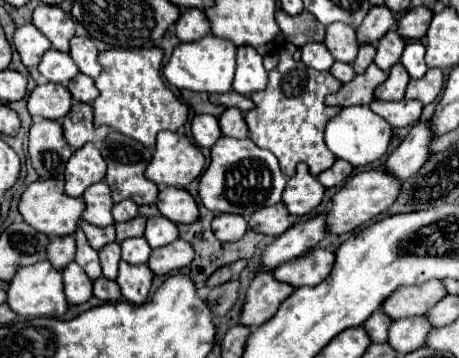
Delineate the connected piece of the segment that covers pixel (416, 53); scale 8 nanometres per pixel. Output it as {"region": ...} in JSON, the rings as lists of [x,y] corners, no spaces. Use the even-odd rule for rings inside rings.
{"region":[[[408,41],[400,57],[400,63],[404,65],[404,69],[412,79],[420,79],[428,71],[424,63],[424,45],[420,41]]]}

